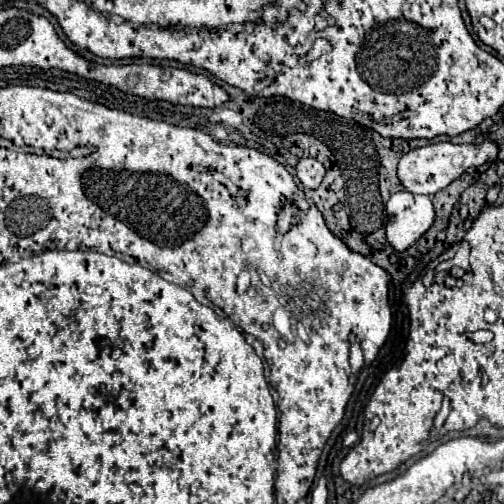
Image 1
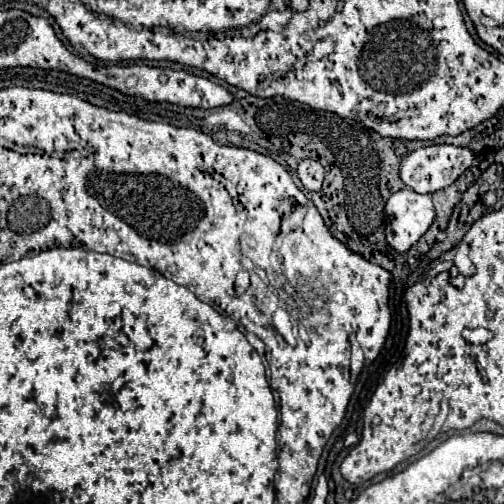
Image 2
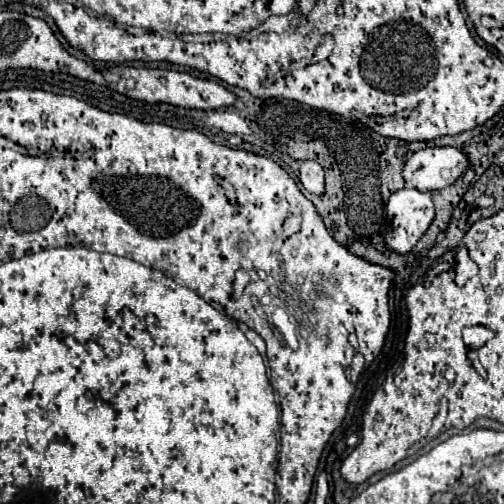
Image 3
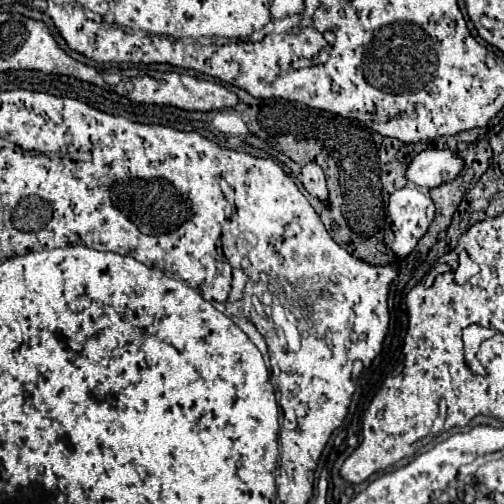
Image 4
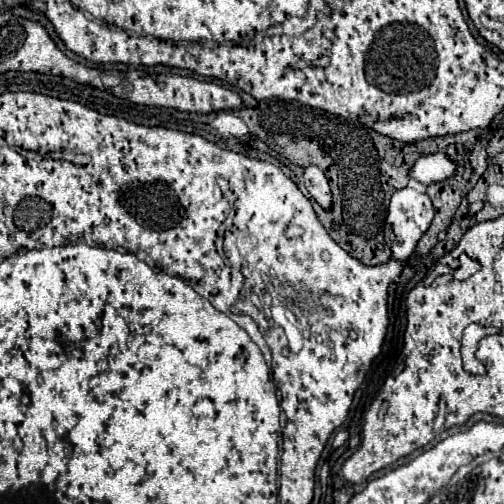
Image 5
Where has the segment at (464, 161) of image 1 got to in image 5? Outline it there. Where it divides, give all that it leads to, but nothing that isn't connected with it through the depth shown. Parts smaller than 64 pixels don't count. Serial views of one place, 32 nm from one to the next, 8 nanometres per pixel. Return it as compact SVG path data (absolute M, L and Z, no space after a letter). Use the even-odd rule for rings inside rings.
M444 152L422 154L410 168L410 178L424 186L432 186L436 182L452 178L456 170L458 170L458 164Z

